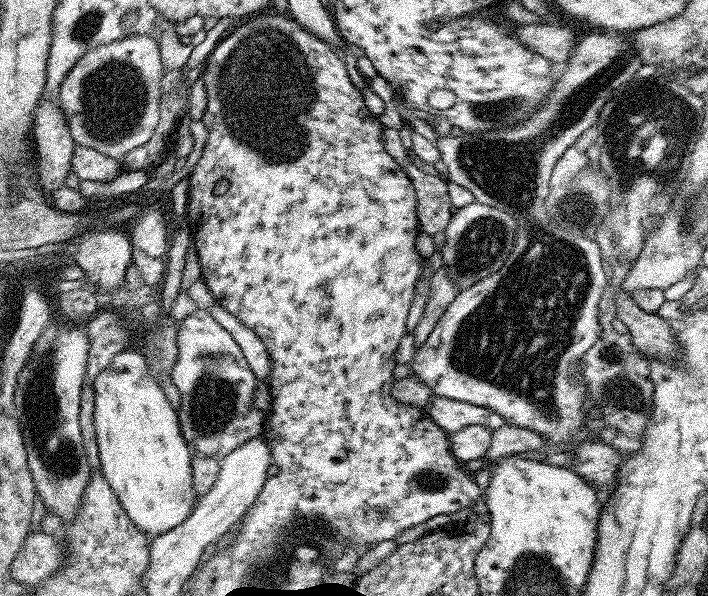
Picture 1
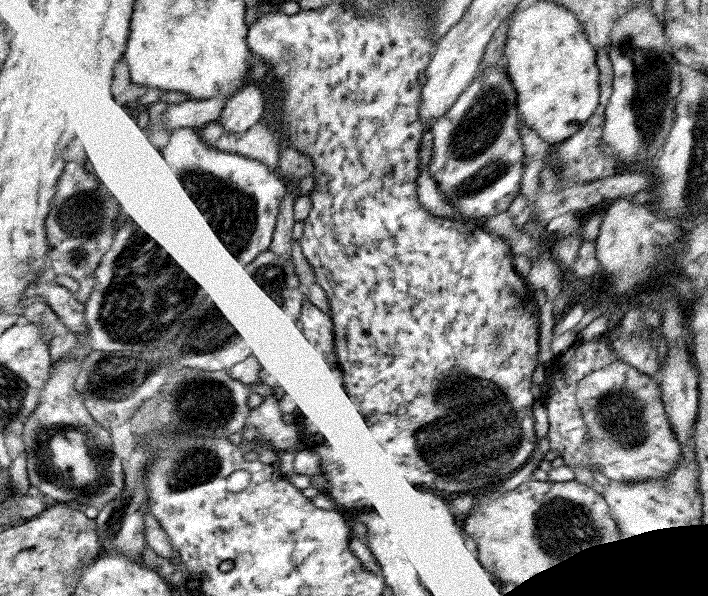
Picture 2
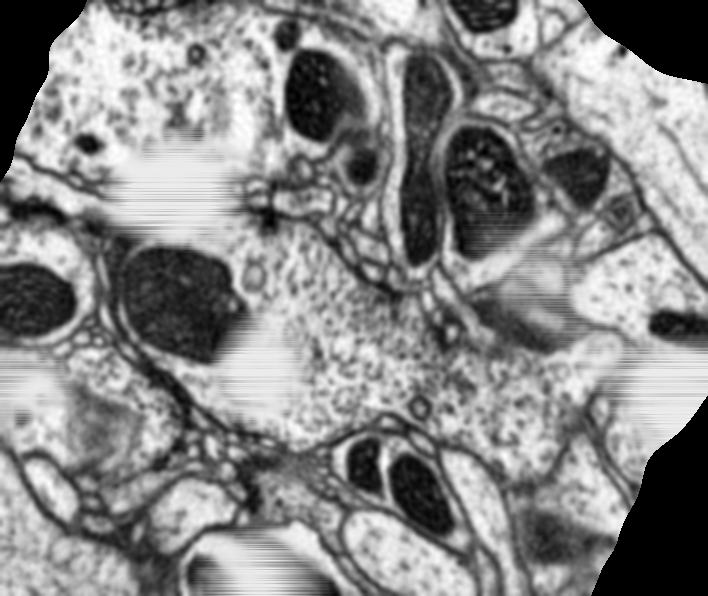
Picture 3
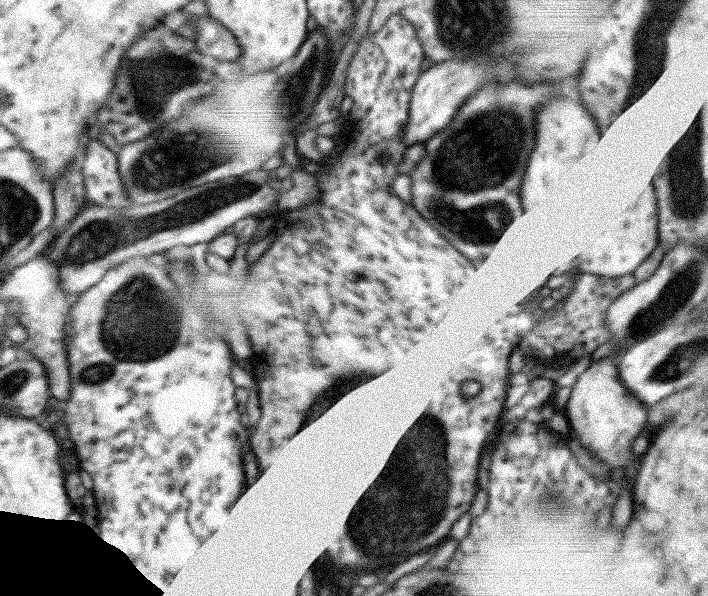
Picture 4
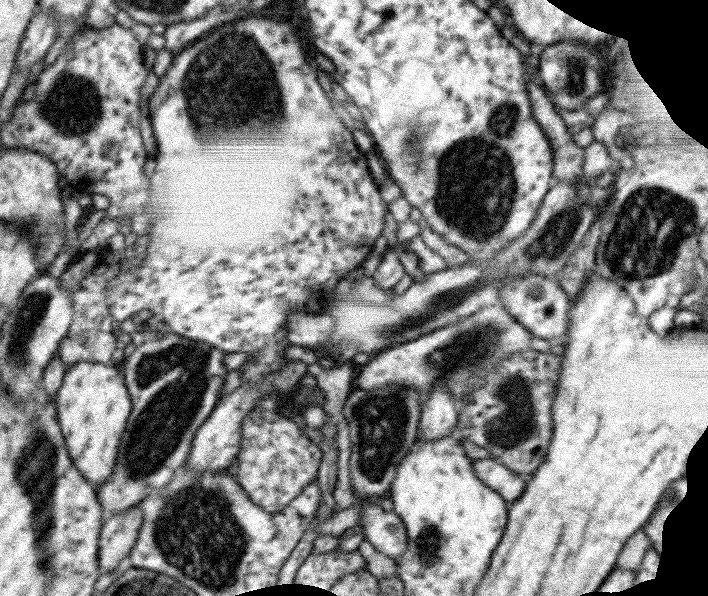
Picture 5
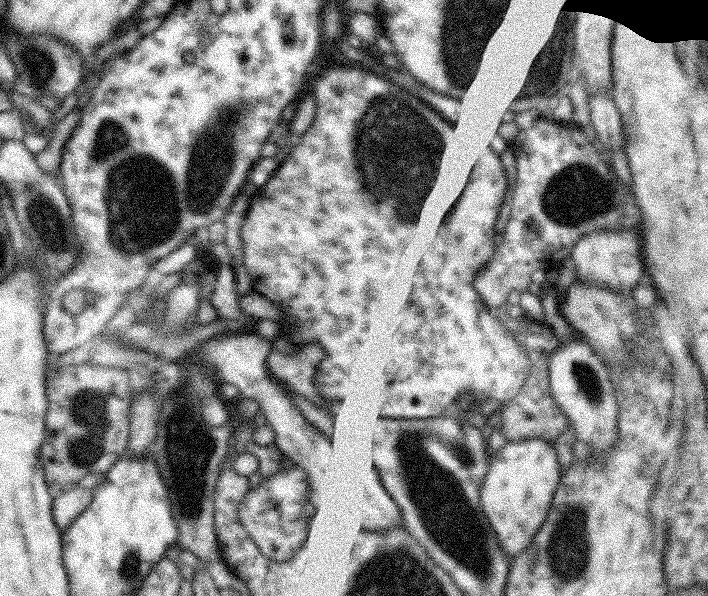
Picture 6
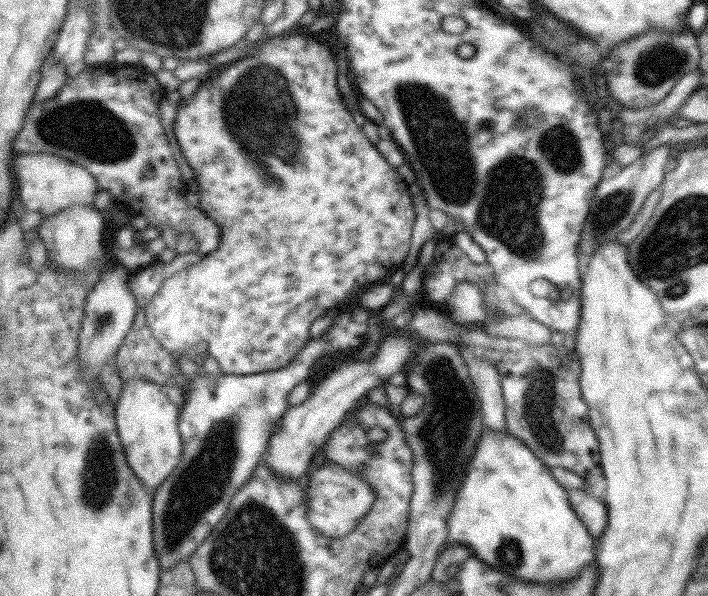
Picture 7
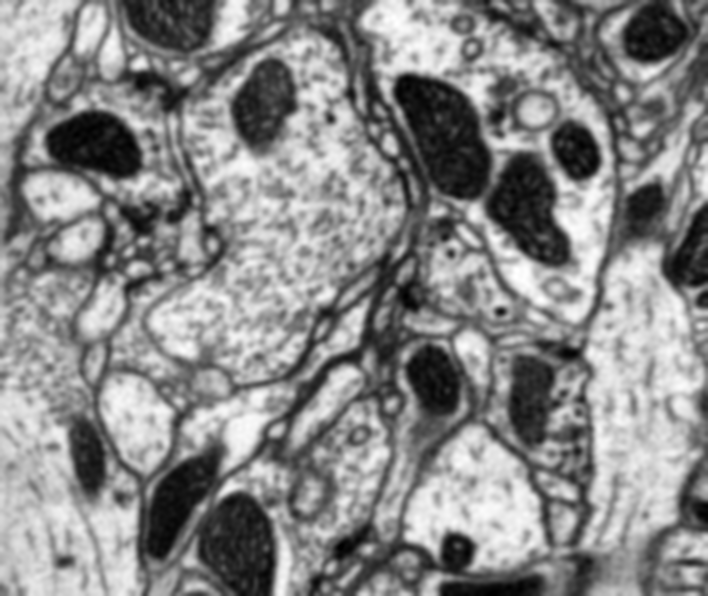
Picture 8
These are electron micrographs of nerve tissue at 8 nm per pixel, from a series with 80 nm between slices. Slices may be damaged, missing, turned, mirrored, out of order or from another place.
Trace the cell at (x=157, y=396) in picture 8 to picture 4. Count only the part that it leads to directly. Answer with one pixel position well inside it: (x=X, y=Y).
(x=616, y=237)

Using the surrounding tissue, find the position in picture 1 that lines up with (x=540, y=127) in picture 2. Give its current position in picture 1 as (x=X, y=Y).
(x=152, y=380)

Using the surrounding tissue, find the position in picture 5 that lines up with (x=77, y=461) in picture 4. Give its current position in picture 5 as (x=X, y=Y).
(x=491, y=15)

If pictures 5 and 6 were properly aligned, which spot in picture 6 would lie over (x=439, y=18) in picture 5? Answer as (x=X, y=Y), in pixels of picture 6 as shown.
(x=189, y=45)

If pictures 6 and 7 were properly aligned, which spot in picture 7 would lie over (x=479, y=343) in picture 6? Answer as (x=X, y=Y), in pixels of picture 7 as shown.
(x=200, y=296)

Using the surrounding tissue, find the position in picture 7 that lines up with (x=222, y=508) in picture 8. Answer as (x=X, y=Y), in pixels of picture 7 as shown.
(x=236, y=517)

